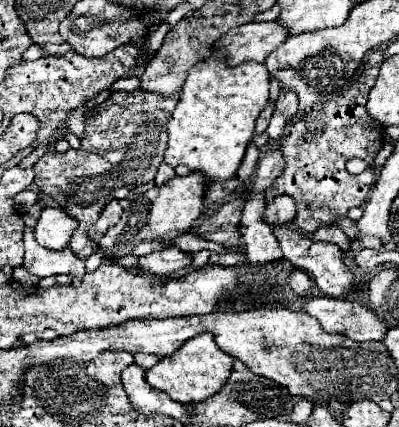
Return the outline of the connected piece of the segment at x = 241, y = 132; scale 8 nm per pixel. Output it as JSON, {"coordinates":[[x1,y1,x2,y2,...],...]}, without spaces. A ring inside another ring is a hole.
{"coordinates":[[210,56,194,64,182,86,180,100,168,122,168,148,164,162,184,164,200,170,208,178,226,180,238,170,246,146,254,136,258,114,268,104,268,68,260,62,228,66,220,56]]}

